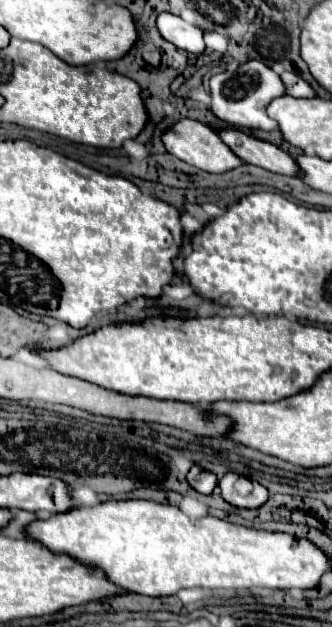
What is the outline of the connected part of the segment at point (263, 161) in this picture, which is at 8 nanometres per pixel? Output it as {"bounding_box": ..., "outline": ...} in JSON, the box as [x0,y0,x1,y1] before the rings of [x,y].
{"bounding_box":[218,129,300,177],"outline":[[[224,129],[218,135],[232,147],[232,151],[240,153],[246,159],[246,163],[258,165],[272,173],[298,177],[298,171],[300,171],[298,163],[288,153],[284,153],[280,147],[248,137],[246,133],[240,133],[234,129]]]}

